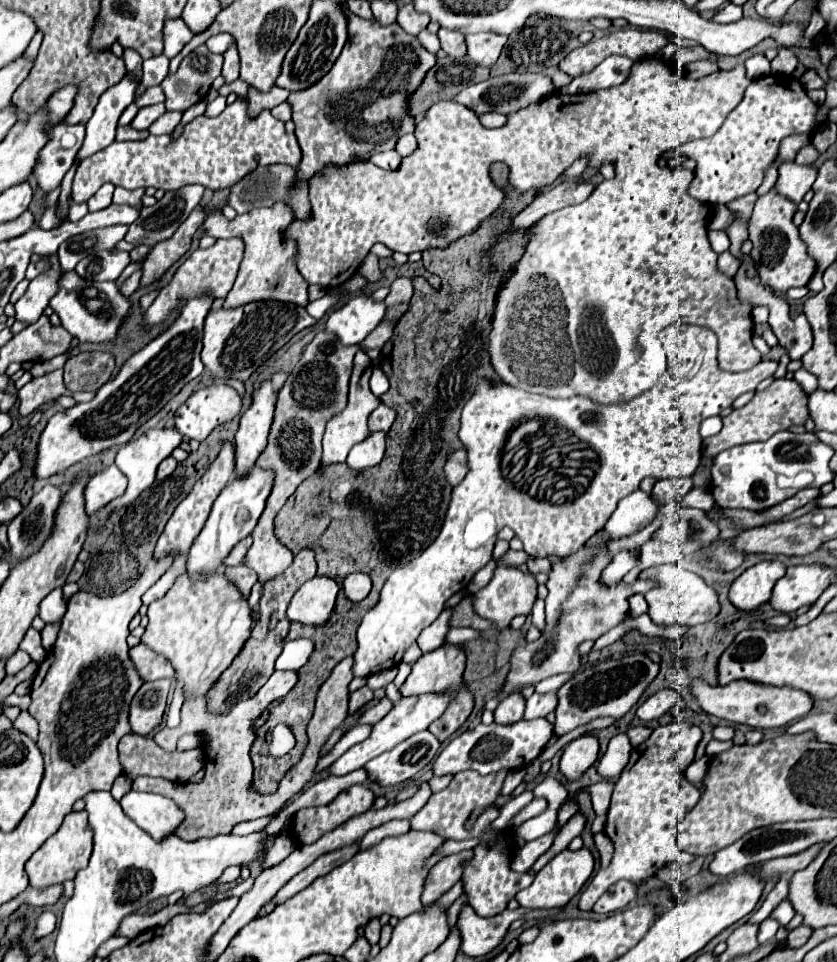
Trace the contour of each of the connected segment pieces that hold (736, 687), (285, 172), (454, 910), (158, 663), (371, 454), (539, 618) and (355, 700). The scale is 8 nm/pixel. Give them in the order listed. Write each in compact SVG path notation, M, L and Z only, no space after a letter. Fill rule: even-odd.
M694 678L690 682L690 692L698 700L700 708L712 716L724 718L728 722L736 724L748 724L752 728L780 728L792 720L804 718L810 714L814 700L802 692L802 690L792 690L788 686L776 688L776 686L764 686L764 684L752 684L744 680L732 680L726 686L710 686L704 678Z
M270 164L270 166L260 166L254 172L250 172L250 176L244 176L240 182L236 182L230 188L230 194L226 198L226 204L232 206L238 214L246 214L252 208L264 208L264 206L272 206L276 202L286 202L294 216L302 218L308 216L308 186L306 182L298 180L298 172L296 166L288 166L288 164Z
M466 894L461 895L448 909L447 909L447 922L450 929L455 926L458 914L464 904L468 903L468 896Z
M138 644L138 646L130 648L130 660L132 660L138 676L142 678L142 682L152 682L152 680L174 676L172 664L166 658L152 652L146 644Z
M372 432L364 442L356 444L350 450L346 464L354 470L364 470L364 468L376 466L376 464L380 464L384 450L386 450L386 432Z
M537 598L532 608L531 617L532 617L532 624L536 626L541 632L544 630L546 626L544 615L545 615L544 600Z
M362 686L360 690L356 690L350 696L350 704L348 704L348 714L356 714L362 706L366 706L372 700L372 690L368 690L366 686Z

